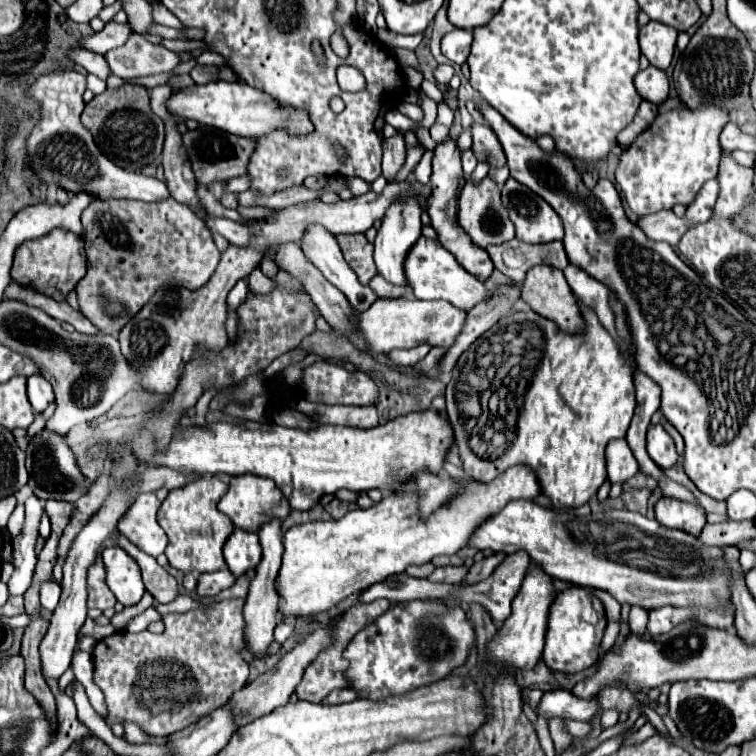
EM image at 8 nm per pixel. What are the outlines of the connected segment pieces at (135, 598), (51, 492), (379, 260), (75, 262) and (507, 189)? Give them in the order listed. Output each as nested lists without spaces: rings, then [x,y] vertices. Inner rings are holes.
[[[113,545],[103,551],[103,563],[107,569],[107,585],[117,601],[125,607],[139,603],[145,587],[141,581],[139,565],[133,561],[133,557],[119,545]]]
[[[41,431],[35,439],[31,439],[27,447],[27,469],[29,469],[29,487],[33,495],[41,501],[47,499],[61,499],[61,501],[77,501],[81,495],[87,493],[91,481],[85,479],[75,463],[73,451],[65,445],[63,437],[53,437],[53,433]]]
[[[401,199],[401,201],[393,203],[387,209],[383,225],[377,231],[377,239],[375,239],[377,275],[381,275],[391,285],[409,287],[409,281],[405,277],[405,257],[411,251],[411,247],[417,243],[417,239],[421,237],[421,219],[419,219],[419,215],[421,215],[421,209],[419,209],[417,201],[413,201],[413,199]]]
[[[59,227],[43,237],[21,243],[21,247],[17,247],[15,251],[11,269],[11,277],[15,281],[29,281],[31,285],[37,285],[41,293],[57,301],[65,301],[67,293],[75,289],[75,285],[85,277],[85,273],[87,273],[87,255],[83,237]]]
[[[513,177],[503,185],[501,201],[509,211],[509,219],[515,225],[519,241],[549,243],[563,239],[563,223],[553,207]]]

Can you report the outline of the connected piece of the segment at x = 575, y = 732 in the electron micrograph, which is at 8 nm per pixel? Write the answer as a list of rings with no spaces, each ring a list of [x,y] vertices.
[[[565,721],[565,729],[569,735],[573,737],[583,737],[585,733],[589,733],[589,725],[585,725],[585,721]]]

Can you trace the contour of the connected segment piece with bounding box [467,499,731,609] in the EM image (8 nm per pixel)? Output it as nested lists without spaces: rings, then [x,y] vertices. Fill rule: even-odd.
[[[529,499],[509,501],[499,513],[487,517],[469,537],[467,547],[475,547],[479,551],[491,549],[497,553],[515,553],[527,551],[531,561],[539,565],[553,579],[569,581],[575,585],[587,585],[595,589],[609,591],[621,605],[641,605],[645,609],[655,609],[663,605],[673,607],[689,607],[689,605],[721,605],[731,599],[727,567],[721,561],[719,547],[703,547],[697,537],[667,529],[655,519],[647,519],[641,513],[615,509],[605,513],[593,513],[589,517],[581,517],[575,513],[557,513],[553,509],[541,507]]]

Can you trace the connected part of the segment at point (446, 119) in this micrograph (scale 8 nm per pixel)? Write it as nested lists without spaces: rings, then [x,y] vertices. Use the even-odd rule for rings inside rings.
[[[440,101],[437,103],[437,122],[450,127],[453,123],[454,119],[454,111],[450,109],[450,107],[447,105],[446,101]]]

